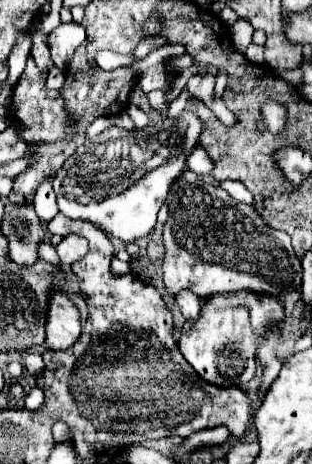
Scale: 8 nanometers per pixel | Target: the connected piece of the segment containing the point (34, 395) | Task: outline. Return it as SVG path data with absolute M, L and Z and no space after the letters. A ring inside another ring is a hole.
M34 385L30 389L30 393L26 395L26 407L28 409L38 409L42 403L44 403L44 391L38 385Z

